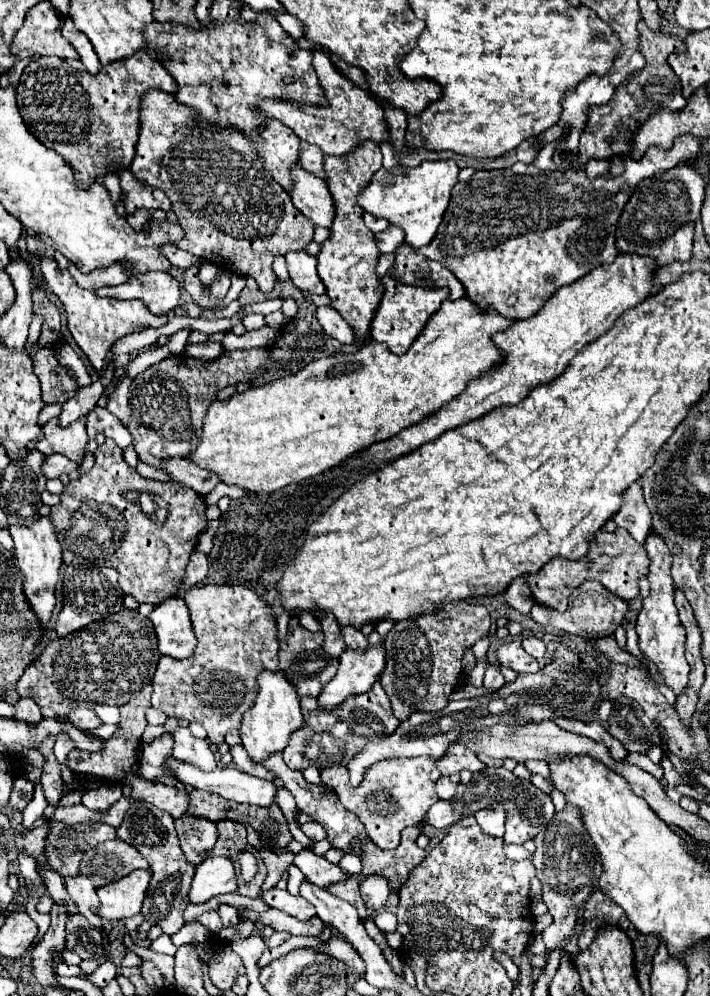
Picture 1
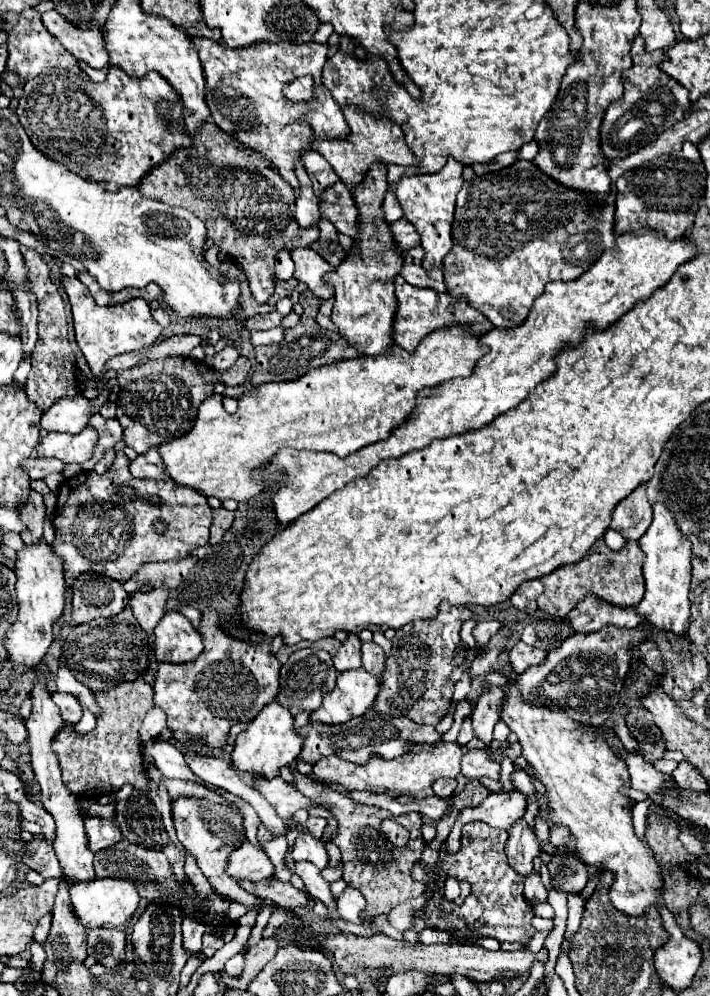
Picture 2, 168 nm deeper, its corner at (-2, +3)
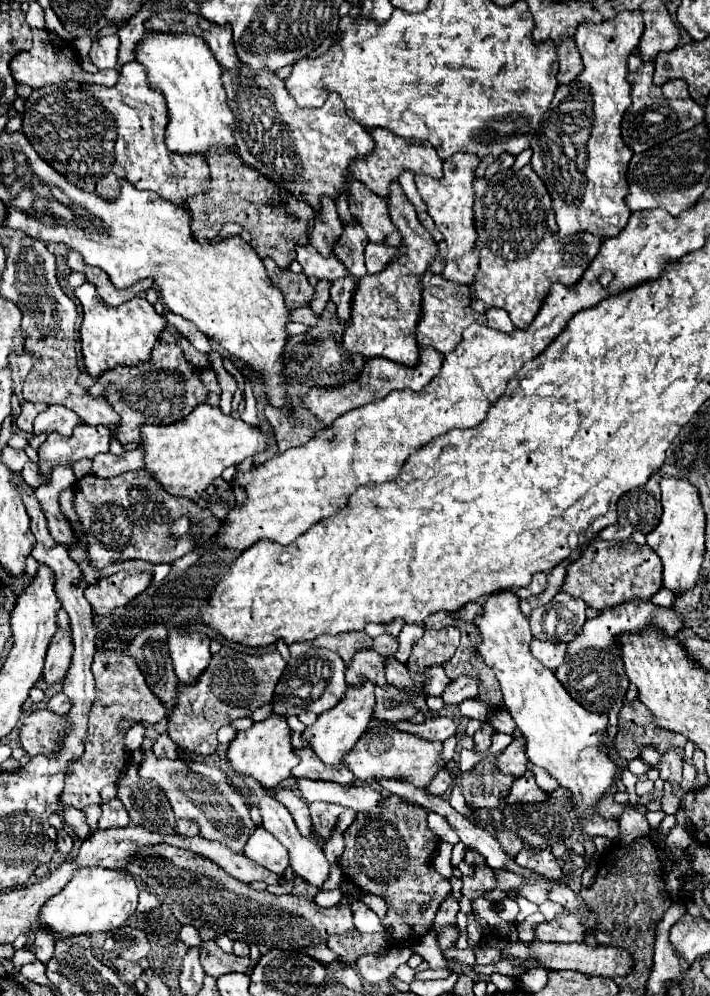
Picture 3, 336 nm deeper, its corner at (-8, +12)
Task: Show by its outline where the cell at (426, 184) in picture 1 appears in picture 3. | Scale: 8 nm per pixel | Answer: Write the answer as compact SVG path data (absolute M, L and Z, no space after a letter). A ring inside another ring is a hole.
M465 153L453 155L449 161L443 163L445 177L441 181L433 177L415 177L417 189L427 203L427 213L433 217L437 229L443 233L447 243L447 265L441 273L443 279L471 285L475 281L475 273L479 267L479 251L475 247L477 233L475 233L475 219L473 219L473 181L475 181L475 169L479 165L479 157L469 157Z

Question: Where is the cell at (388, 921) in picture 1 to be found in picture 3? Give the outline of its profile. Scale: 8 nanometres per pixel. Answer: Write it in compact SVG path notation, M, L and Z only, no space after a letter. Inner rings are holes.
M440 968L436 970L429 969L427 973L419 973L415 974L415 980L435 980L435 979L443 979L448 977L450 972L446 968Z

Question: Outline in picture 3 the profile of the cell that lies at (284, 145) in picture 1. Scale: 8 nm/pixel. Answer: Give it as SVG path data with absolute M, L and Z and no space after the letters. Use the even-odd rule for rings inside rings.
M325 197L325 205L321 209L321 221L315 219L315 225L311 231L311 245L315 245L323 257L329 257L333 255L333 245L337 243L341 233L343 233L343 223L337 215L337 209L333 201Z

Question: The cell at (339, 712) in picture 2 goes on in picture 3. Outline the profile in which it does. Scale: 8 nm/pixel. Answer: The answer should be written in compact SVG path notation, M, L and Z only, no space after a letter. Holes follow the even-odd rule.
M365 683L357 689L347 689L345 701L341 701L341 705L335 705L335 709L331 709L329 713L319 715L317 721L301 733L301 737L325 765L341 767L343 755L349 753L349 749L359 741L363 731L369 727L371 721L369 713L373 713L373 687Z

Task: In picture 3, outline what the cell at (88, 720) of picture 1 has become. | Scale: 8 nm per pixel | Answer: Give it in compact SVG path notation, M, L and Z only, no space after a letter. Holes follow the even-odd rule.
M55 693L49 701L47 701L47 707L49 707L49 711L53 711L53 713L57 713L57 715L65 715L67 711L69 711L69 699L65 697L65 693Z

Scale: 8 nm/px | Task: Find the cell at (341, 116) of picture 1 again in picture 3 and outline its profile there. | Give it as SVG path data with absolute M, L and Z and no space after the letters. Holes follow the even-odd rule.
M373 129L369 131L373 141L377 143L377 149L373 151L373 157L365 157L365 161L355 161L353 165L353 177L361 181L365 187L369 187L373 193L377 193L383 199L389 199L391 195L391 183L399 179L401 173L411 171L413 175L429 175L435 179L443 177L443 161L437 157L435 149L429 143L417 143L417 141L405 141L387 129Z

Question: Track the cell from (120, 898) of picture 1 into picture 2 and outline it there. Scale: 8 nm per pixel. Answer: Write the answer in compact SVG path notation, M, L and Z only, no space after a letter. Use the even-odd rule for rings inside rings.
M97 878L91 882L83 882L83 884L73 884L71 890L71 904L75 908L75 914L79 916L79 920L83 922L83 926L87 928L95 928L95 926L123 926L133 912L139 906L139 892L137 892L137 884L131 880L115 880L115 878Z

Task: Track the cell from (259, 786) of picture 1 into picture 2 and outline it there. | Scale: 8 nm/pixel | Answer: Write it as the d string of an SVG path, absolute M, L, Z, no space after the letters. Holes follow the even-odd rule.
M255 774L251 786L275 808L275 812L279 814L279 818L283 820L287 830L289 830L289 820L291 820L295 810L307 808L307 806L315 806L309 798L305 798L299 790L295 790L293 786L289 786L281 778L273 778L269 782L261 774Z

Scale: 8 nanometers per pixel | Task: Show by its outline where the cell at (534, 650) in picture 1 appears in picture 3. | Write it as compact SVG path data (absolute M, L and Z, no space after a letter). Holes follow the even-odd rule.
M557 593L549 605L535 609L529 617L535 639L541 641L573 641L581 631L585 619L585 601L571 597L569 593Z

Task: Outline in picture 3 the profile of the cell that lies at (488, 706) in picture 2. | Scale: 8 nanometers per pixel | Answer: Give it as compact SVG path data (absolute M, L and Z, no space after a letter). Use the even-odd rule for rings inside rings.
M483 723L483 727L473 735L473 743L475 743L473 751L481 755L487 753L491 747L491 735L493 735L493 727L489 723Z

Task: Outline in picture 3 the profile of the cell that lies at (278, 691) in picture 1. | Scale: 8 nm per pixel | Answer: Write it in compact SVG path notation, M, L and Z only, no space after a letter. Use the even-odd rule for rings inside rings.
M273 713L269 719L265 719L261 723L255 723L247 731L239 731L237 739L227 749L227 759L229 759L233 773L243 779L251 777L267 791L277 787L281 781L285 781L291 775L291 769L299 763L299 757L293 753L293 747L291 747L289 731L291 729L285 721L285 717L281 717L277 713Z

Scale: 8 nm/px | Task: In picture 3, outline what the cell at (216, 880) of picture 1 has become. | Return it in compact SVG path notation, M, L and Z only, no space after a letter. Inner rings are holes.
M257 827L255 833L249 837L249 841L245 843L243 853L251 859L257 861L259 865L263 865L265 869L281 875L285 873L285 869L289 867L289 855L287 849L277 841L277 837L273 837L267 829Z

